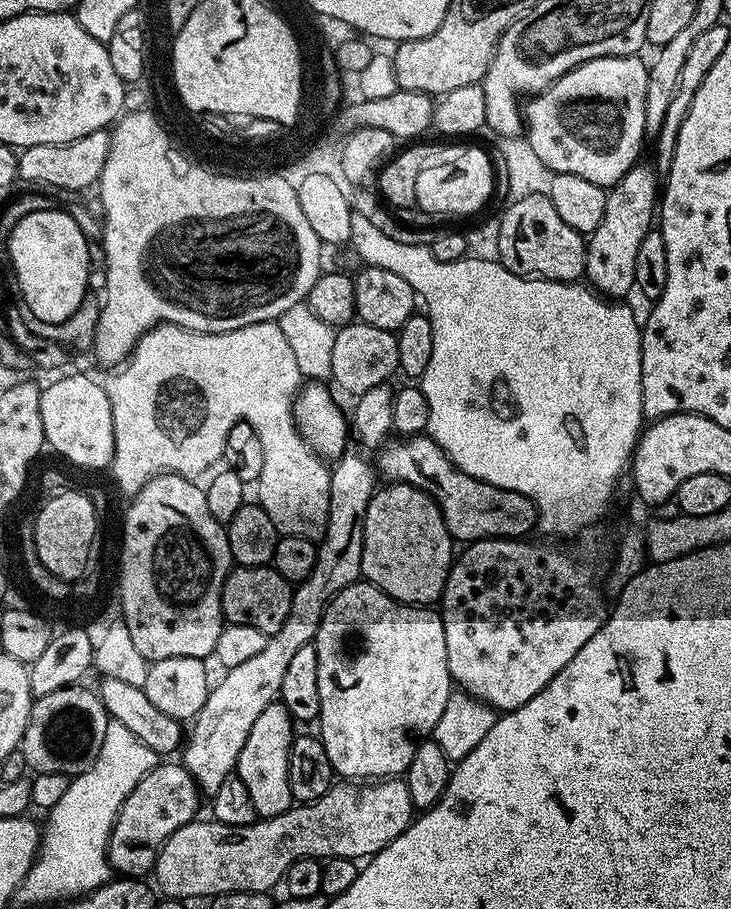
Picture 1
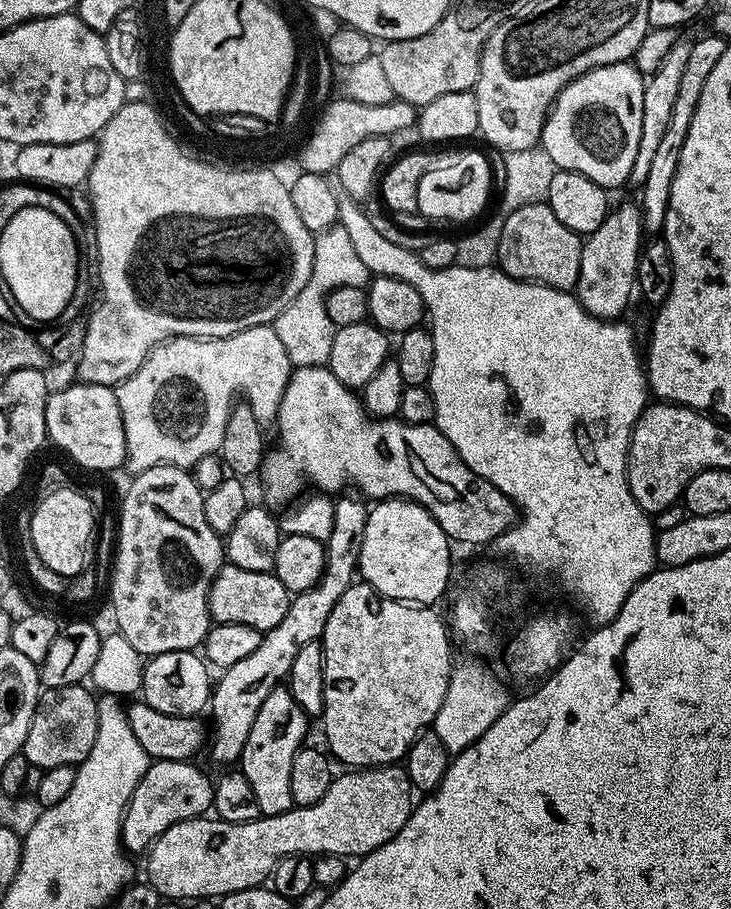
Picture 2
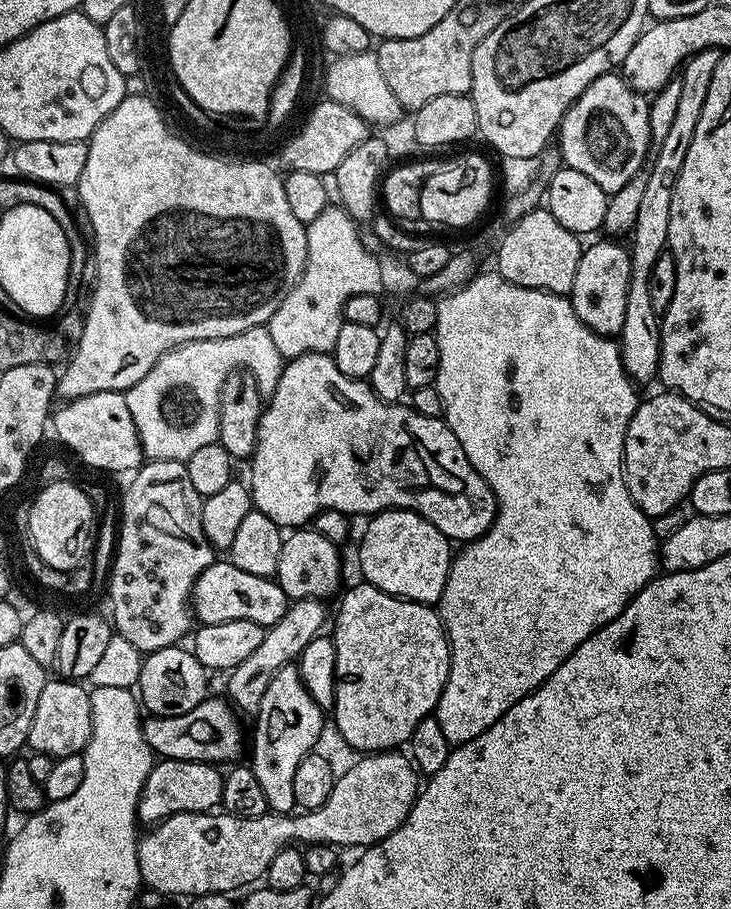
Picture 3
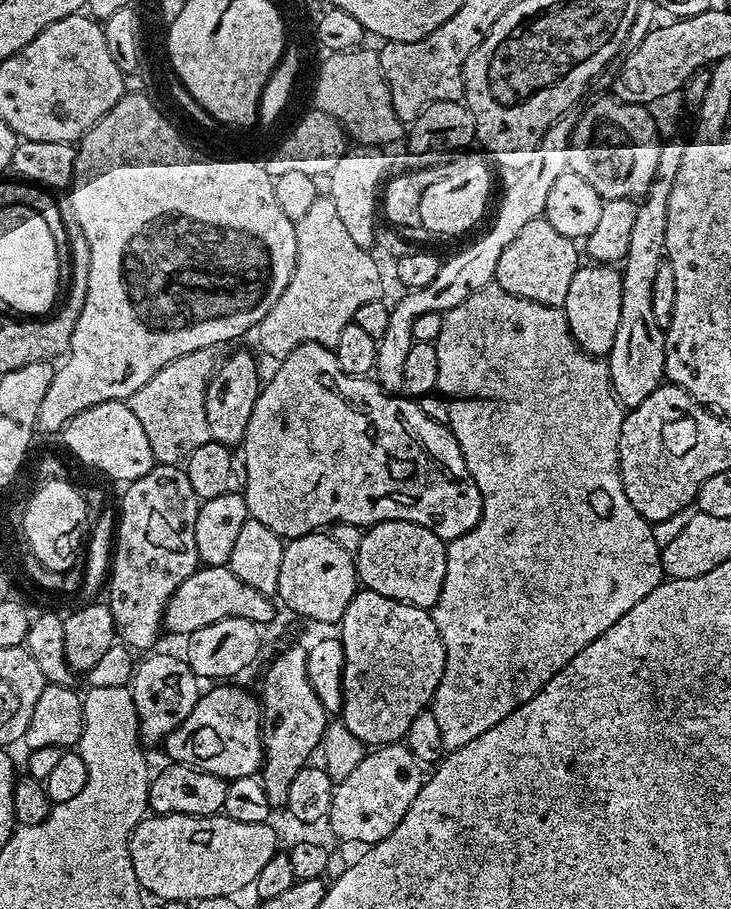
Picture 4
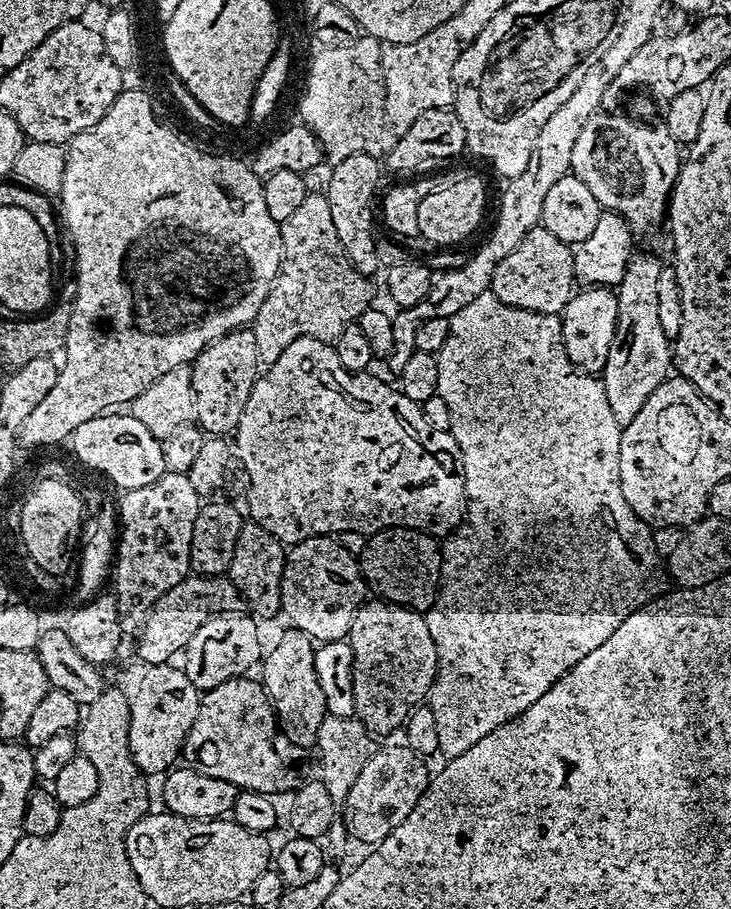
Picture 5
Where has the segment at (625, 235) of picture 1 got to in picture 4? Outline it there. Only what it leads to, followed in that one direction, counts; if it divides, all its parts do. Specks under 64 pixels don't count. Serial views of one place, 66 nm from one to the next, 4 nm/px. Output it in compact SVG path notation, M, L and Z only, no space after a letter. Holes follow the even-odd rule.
M585 263L574 274L566 302L562 306L565 318L577 344L593 358L607 357L618 335L618 322L622 322L621 269L611 264Z

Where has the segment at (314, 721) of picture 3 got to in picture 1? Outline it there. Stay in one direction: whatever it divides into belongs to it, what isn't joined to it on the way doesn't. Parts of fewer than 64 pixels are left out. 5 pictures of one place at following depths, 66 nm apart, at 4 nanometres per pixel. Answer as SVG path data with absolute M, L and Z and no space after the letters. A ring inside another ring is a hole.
M274 702L258 714L250 735L246 737L246 746L238 754L235 775L246 782L246 791L250 802L254 802L257 817L277 816L293 807L294 801L288 785L288 755L294 735L294 721L283 704Z

